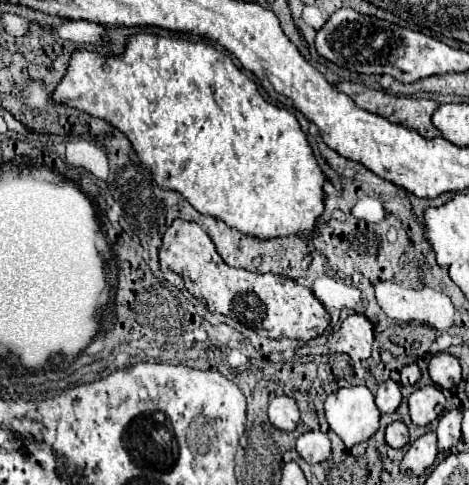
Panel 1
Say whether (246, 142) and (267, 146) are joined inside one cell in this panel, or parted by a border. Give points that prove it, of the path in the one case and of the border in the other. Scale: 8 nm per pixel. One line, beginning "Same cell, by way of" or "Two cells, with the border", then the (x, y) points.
Same cell, by way of (252, 152)

